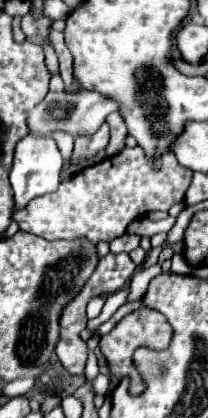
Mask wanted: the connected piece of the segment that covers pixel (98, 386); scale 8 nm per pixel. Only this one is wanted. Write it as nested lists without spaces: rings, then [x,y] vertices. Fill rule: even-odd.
[[[98,374],[94,384],[92,384],[92,390],[94,390],[94,396],[108,396],[110,392],[110,378],[106,374]]]

